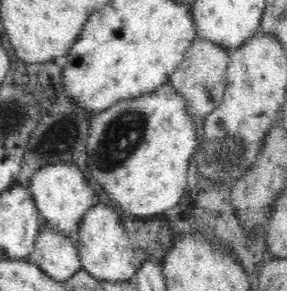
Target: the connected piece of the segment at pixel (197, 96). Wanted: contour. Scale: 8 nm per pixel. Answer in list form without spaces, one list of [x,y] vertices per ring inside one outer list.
[[[196,38],[185,52],[183,61],[169,76],[171,86],[185,98],[187,110],[193,118],[207,117],[221,103],[227,85],[228,52],[209,40]]]

